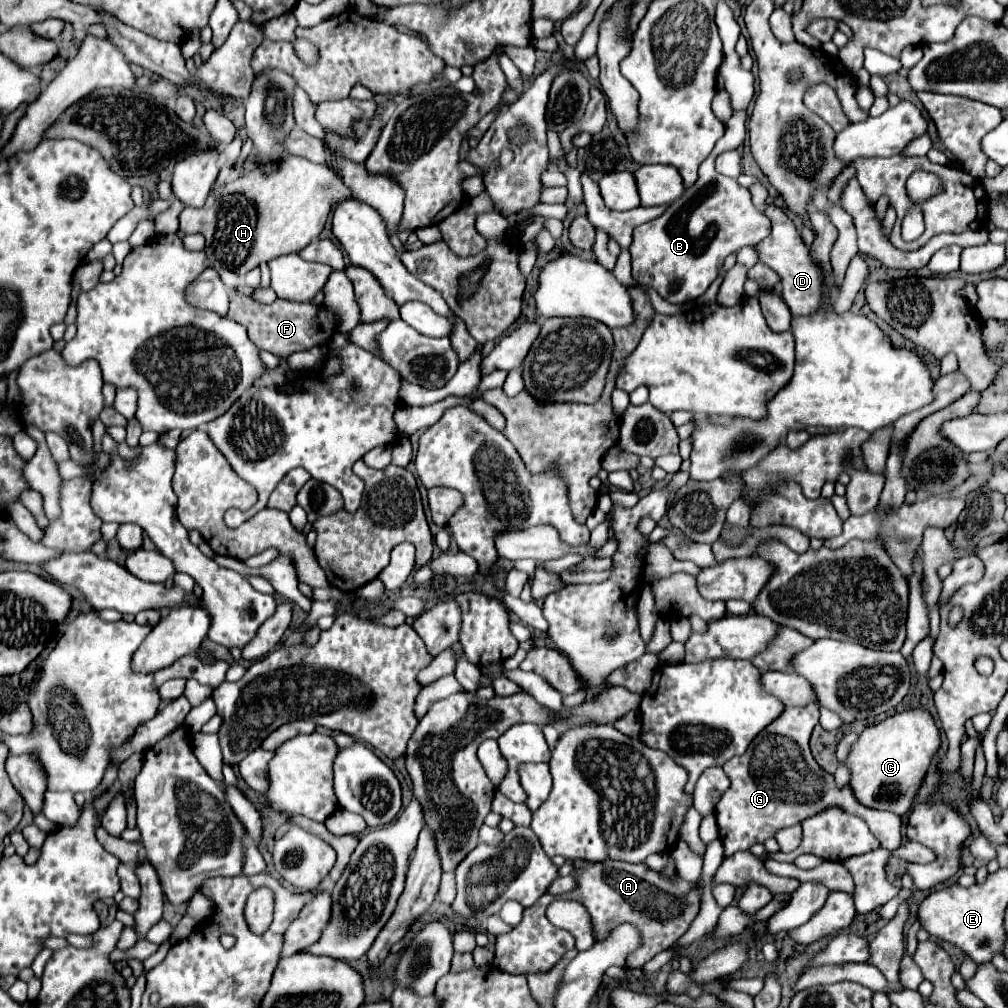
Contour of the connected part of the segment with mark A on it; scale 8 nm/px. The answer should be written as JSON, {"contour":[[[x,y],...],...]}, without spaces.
{"contour":[[[574,861],[578,887],[570,893],[564,893],[564,899],[572,899],[582,903],[594,923],[596,939],[604,939],[616,925],[628,921],[640,929],[642,947],[628,955],[628,967],[642,967],[656,953],[672,947],[690,927],[692,919],[700,909],[700,889],[696,883],[686,883],[676,877],[676,881],[668,881],[658,871],[648,869],[644,863],[632,865],[624,861]]]}

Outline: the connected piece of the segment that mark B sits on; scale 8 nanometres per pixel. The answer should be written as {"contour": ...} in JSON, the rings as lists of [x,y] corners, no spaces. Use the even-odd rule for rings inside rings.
{"contour":[[[712,153],[700,165],[698,181],[668,205],[660,217],[634,229],[630,247],[634,281],[652,287],[674,305],[684,305],[706,293],[730,253],[738,253],[744,245],[756,245],[770,233],[770,219],[752,205],[748,187],[720,175],[714,169],[714,159]]]}

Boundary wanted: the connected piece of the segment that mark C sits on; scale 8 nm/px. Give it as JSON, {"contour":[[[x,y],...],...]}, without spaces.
{"contour":[[[916,707],[894,713],[878,725],[866,727],[860,739],[854,743],[850,757],[842,765],[850,767],[850,787],[854,789],[854,795],[862,805],[904,815],[910,811],[912,801],[922,787],[930,761],[940,747],[942,735],[938,725],[934,723],[934,717],[928,709]]]}

